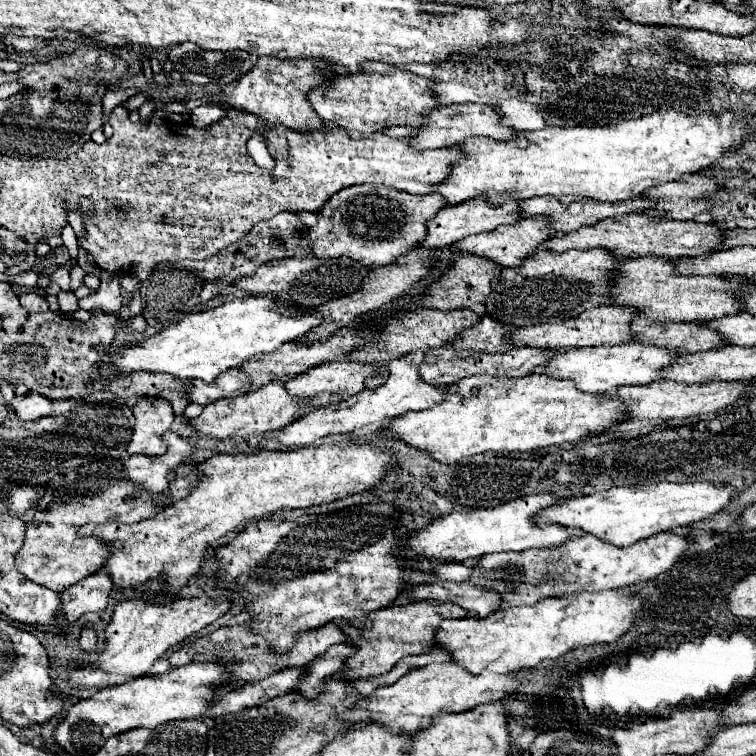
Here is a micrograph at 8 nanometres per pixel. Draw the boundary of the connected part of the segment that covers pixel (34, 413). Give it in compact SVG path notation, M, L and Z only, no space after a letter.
M26 392L26 394L15 396L9 406L18 414L20 420L38 420L50 414L52 400L40 396L38 392Z

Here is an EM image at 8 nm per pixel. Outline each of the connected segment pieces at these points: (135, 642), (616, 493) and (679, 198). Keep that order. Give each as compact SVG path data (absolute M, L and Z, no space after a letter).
M200 596L196 600L174 600L166 604L154 604L148 600L128 600L120 602L114 608L114 614L110 618L110 624L106 626L106 646L100 654L100 658L86 666L76 670L68 684L76 690L90 690L90 688L108 688L126 684L134 678L146 676L152 668L152 664L170 648L180 644L190 634L206 628L214 620L218 620L226 610L230 608L230 602L214 602L212 598Z
M658 482L650 486L614 486L606 492L568 498L554 506L548 506L536 512L534 522L540 526L542 524L572 526L614 546L630 546L652 534L668 532L710 518L712 514L730 504L732 494L734 494L732 486L714 486L710 482L692 482L692 484Z
M688 174L668 184L652 186L644 192L644 198L656 200L656 204L644 214L652 216L654 220L694 220L694 216L708 210L704 198L712 196L716 188L718 184L712 178L706 178L704 174Z

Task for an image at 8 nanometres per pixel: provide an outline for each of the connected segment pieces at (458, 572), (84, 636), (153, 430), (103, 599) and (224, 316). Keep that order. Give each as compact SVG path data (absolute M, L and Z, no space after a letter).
M448 563L431 569L431 572L441 581L464 582L468 580L472 568L462 563Z
M84 626L84 628L82 628L80 646L82 646L82 650L86 650L86 652L94 652L94 650L96 650L96 632L94 632L90 626Z
M140 398L132 412L136 422L126 452L144 456L164 454L166 444L162 442L162 434L170 428L174 420L170 402L164 398Z
M96 572L62 592L62 616L66 622L76 622L86 612L104 610L108 604L108 594L112 590L112 580L106 572Z
M248 296L244 300L234 298L218 304L216 308L188 314L184 320L170 324L138 344L126 344L110 358L108 364L110 372L116 376L130 376L132 372L144 370L154 374L170 374L180 380L200 378L202 382L210 384L220 372L238 368L246 358L258 352L272 352L284 342L304 336L320 322L322 320L318 316L304 318L304 314L284 307L279 300L268 296Z

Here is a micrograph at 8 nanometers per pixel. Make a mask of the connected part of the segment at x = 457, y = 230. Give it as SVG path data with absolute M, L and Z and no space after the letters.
M468 200L468 204L456 204L456 208L442 208L434 218L430 218L426 222L426 238L420 244L422 248L430 250L430 248L442 248L442 246L450 246L456 240L462 240L466 236L472 234L480 234L480 232L488 232L492 228L498 228L502 224L512 224L520 220L518 214L518 200L510 200L508 204L502 204L500 208L492 208L488 204L484 204L482 200Z

